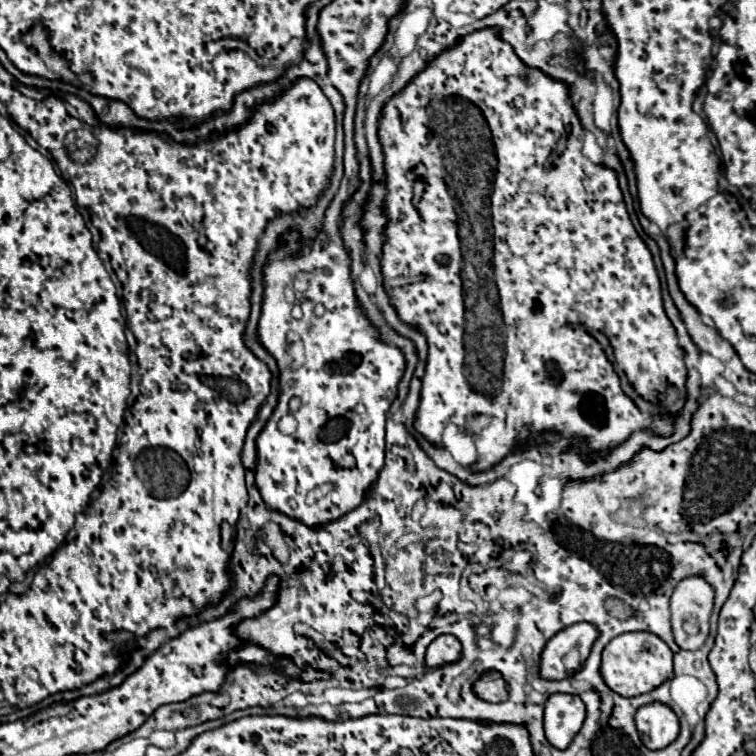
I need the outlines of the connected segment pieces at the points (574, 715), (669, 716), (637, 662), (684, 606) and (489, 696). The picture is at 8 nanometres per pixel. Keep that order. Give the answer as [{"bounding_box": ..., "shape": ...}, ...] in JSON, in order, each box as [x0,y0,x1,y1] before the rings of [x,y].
[{"bounding_box":[545,693,585,749],"shape":[[[555,693],[545,705],[545,737],[557,749],[565,749],[585,719],[585,703],[577,695]]]},{"bounding_box":[635,701,679,749],"shape":[[[653,701],[635,713],[637,731],[649,749],[663,749],[679,735],[679,717],[669,705]]]},{"bounding_box":[601,633,673,697],"shape":[[[623,633],[603,649],[601,675],[615,693],[623,697],[637,697],[673,677],[673,653],[655,633]]]},{"bounding_box":[671,577,715,649],"shape":[[[701,577],[683,579],[671,597],[671,625],[681,649],[699,649],[709,635],[709,617],[713,611],[715,591]]]},{"bounding_box":[475,671,507,703],"shape":[[[489,671],[487,675],[483,675],[483,679],[479,679],[479,683],[475,683],[475,693],[481,699],[497,703],[499,699],[507,697],[505,681],[501,679],[501,675],[495,675],[495,671]]]}]

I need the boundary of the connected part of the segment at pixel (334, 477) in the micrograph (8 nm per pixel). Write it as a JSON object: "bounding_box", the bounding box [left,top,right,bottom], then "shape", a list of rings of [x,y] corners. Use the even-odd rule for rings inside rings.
{"bounding_box":[255,203,405,527],"shape":[[[331,203],[327,213],[325,213],[325,225],[319,237],[315,239],[311,253],[309,255],[295,255],[299,251],[299,235],[289,233],[285,235],[285,243],[279,251],[269,255],[267,267],[265,267],[265,297],[263,297],[263,309],[261,309],[261,319],[259,319],[259,339],[271,355],[275,355],[279,369],[281,369],[281,397],[279,405],[273,411],[267,427],[261,431],[257,439],[257,473],[255,473],[255,483],[261,491],[263,501],[267,507],[281,511],[293,519],[299,519],[307,523],[309,527],[329,523],[331,519],[339,519],[347,511],[355,509],[367,491],[371,483],[377,479],[379,469],[383,467],[385,459],[385,419],[391,403],[395,401],[397,395],[397,385],[405,373],[405,357],[403,351],[395,345],[385,343],[379,337],[377,327],[369,321],[365,311],[359,307],[359,301],[355,297],[353,289],[353,279],[351,279],[351,257],[349,249],[343,243],[341,235],[341,223],[343,223],[343,203]],[[297,273],[309,273],[309,289],[299,293],[293,289],[293,281]],[[285,289],[293,289],[293,303],[287,301]],[[323,303],[325,305],[325,315],[317,317],[315,315],[315,305]],[[293,307],[301,307],[303,317],[295,319],[291,315]],[[295,331],[301,335],[301,341],[305,345],[305,365],[299,369],[293,369],[291,357],[287,353],[289,343],[287,343],[287,333]],[[291,397],[297,397],[301,401],[301,407],[295,411],[297,419],[297,431],[293,435],[283,435],[277,429],[277,423],[283,415],[289,413],[289,401]],[[349,453],[353,455],[353,465],[351,467],[341,467],[341,457]],[[331,483],[333,489],[319,499],[317,503],[309,505],[307,493],[319,485]],[[289,499],[297,501],[297,507],[289,505]]]}

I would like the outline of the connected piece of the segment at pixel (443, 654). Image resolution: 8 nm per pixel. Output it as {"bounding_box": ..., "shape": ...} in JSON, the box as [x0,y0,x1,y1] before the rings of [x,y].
{"bounding_box":[425,635,461,669],"shape":[[[439,635],[429,647],[425,655],[425,663],[429,669],[439,669],[449,663],[457,663],[461,659],[461,653],[451,653],[451,637]]]}

